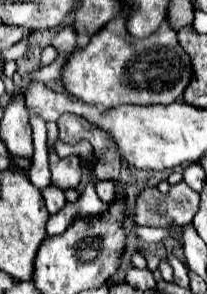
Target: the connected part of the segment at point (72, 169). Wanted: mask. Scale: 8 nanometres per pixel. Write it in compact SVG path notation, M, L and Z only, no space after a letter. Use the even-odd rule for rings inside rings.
M50 152L50 172L52 172L52 184L62 190L78 188L80 178L82 178L78 156L58 158L54 152Z

